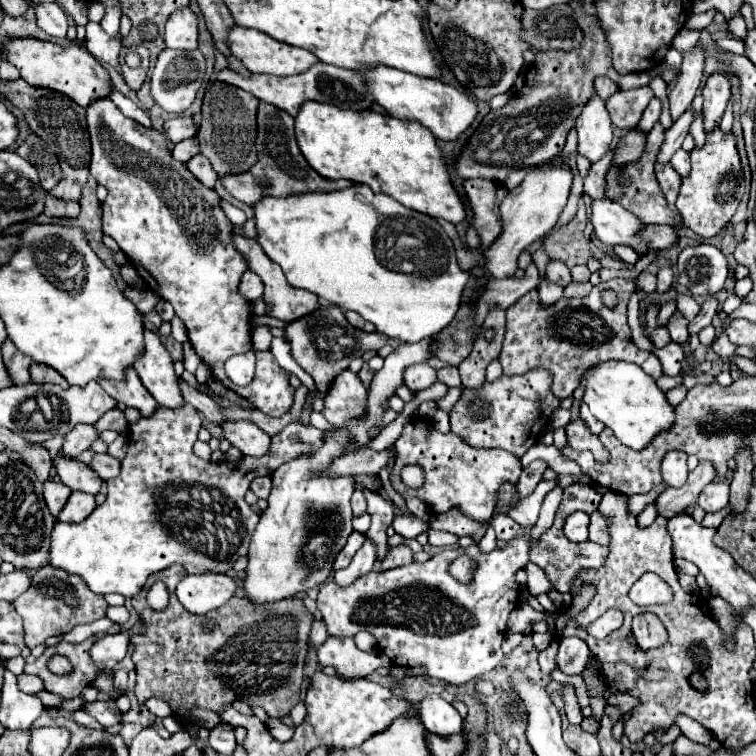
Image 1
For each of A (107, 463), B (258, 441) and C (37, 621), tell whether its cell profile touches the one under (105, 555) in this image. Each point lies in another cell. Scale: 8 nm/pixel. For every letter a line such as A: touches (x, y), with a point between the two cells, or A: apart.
A: touches (117, 474)
B: touches (262, 455)
C: touches (77, 575)

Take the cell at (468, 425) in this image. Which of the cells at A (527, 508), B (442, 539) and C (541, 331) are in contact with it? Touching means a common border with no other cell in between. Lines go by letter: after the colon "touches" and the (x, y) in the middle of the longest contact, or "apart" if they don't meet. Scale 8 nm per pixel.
A: apart
B: apart
C: touches (536, 367)

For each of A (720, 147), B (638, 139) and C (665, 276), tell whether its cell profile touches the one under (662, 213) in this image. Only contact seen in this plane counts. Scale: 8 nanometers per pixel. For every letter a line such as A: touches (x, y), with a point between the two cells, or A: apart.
A: touches (681, 215)
B: touches (634, 161)
C: apart

